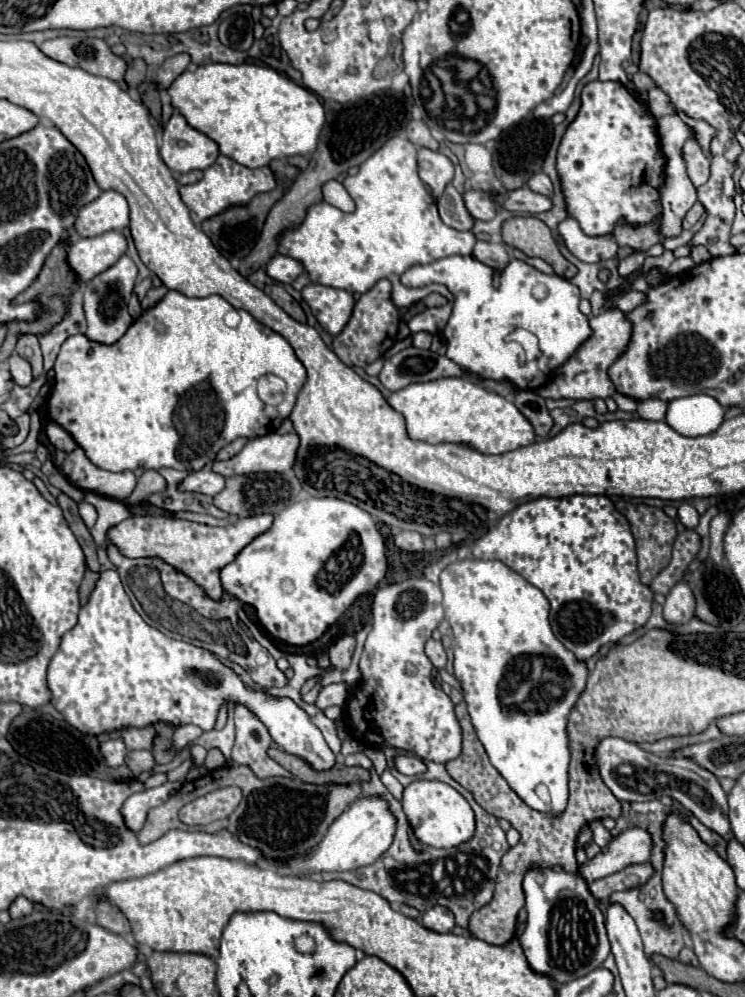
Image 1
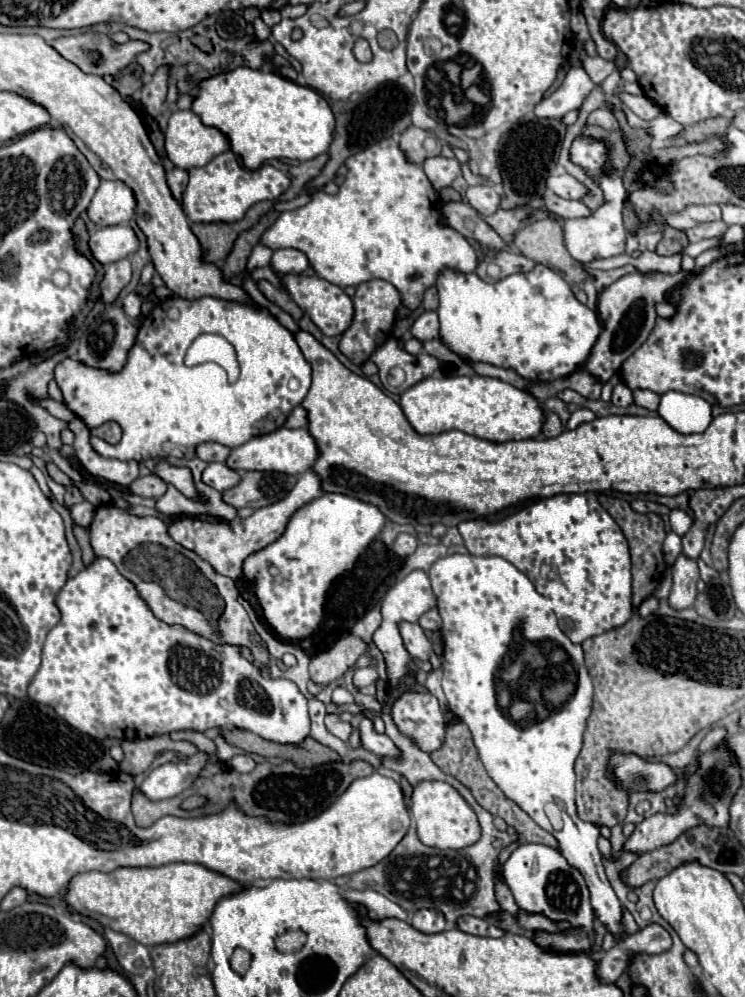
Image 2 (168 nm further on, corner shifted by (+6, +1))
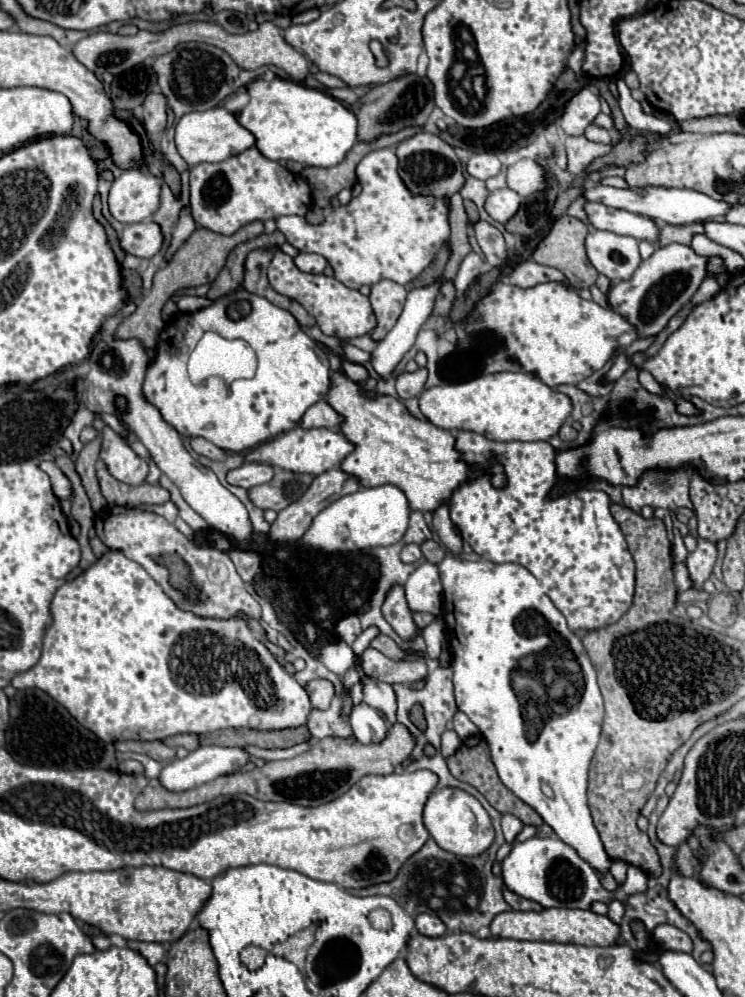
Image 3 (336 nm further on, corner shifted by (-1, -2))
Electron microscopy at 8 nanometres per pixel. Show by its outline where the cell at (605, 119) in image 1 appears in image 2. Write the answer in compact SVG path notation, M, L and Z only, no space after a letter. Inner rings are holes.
M579 136L571 146L571 160L579 166L583 166L589 174L595 174L597 180L601 180L603 164L607 162L607 146L605 142L595 142L593 138Z

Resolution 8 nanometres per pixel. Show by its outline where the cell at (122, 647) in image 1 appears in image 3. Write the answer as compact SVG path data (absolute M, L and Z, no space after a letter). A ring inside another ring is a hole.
M108 551L104 553L94 565L90 565L82 575L78 575L72 581L66 581L54 595L52 599L52 625L44 635L44 645L42 645L42 657L40 661L26 673L20 673L14 677L12 687L16 689L40 689L48 693L52 699L56 699L60 705L68 709L68 713L86 729L90 729L96 737L102 741L158 741L166 739L178 733L212 733L218 729L228 729L228 727L246 727L246 729L258 729L258 731L282 731L282 729L292 729L306 725L308 715L312 711L310 697L306 689L292 677L288 675L274 659L274 655L268 651L264 643L260 643L246 621L230 619L230 621L214 621L214 619L202 619L194 617L192 613L180 611L166 593L162 593L160 585L154 583L154 579L134 561L126 559L118 551Z

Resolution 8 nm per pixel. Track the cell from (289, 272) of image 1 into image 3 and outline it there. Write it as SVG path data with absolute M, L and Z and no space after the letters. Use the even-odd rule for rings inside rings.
M298 253L294 257L294 265L304 273L322 273L326 269L326 259L316 253Z

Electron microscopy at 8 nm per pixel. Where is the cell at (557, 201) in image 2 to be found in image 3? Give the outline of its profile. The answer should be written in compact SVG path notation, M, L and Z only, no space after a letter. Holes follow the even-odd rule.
M586 203L586 223L594 229L606 229L618 235L630 235L638 241L654 243L660 235L660 227L642 215L620 211L614 207L606 207L602 203Z

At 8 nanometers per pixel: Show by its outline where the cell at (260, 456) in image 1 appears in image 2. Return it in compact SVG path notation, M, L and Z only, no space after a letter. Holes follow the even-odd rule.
M279 428L275 432L255 436L247 444L233 448L227 458L227 466L235 468L235 470L269 470L269 472L303 474L303 472L311 470L317 454L319 454L317 442L315 442L315 438L311 438L307 428L297 428L297 430Z

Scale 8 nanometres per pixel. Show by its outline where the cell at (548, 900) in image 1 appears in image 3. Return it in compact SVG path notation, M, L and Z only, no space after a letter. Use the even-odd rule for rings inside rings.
M532 837L524 843L516 843L510 855L502 861L502 879L510 891L524 899L532 899L542 907L590 909L594 901L610 903L614 899L614 895L602 887L596 871L586 865L574 849L552 837Z

